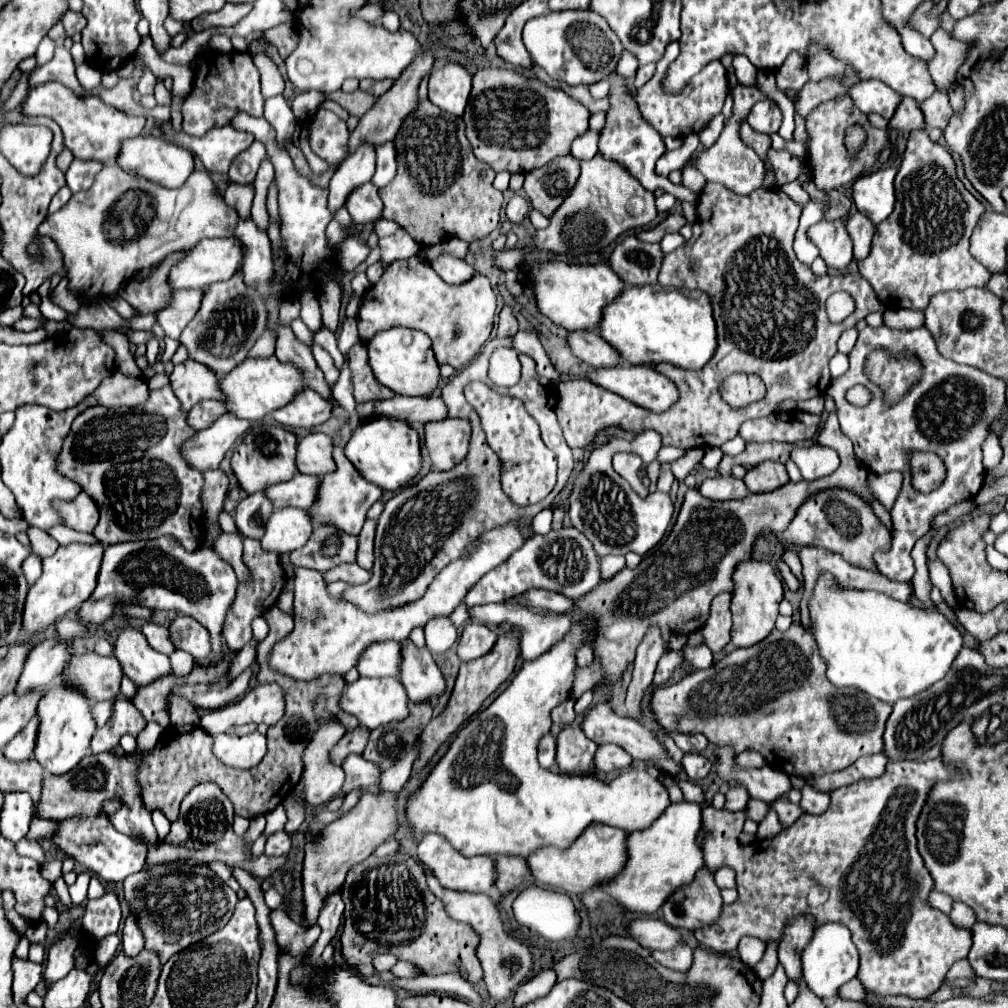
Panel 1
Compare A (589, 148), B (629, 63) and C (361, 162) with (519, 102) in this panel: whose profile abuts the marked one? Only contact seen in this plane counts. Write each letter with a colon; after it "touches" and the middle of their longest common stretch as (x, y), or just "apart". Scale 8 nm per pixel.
A: touches (574, 139)
B: apart
C: apart

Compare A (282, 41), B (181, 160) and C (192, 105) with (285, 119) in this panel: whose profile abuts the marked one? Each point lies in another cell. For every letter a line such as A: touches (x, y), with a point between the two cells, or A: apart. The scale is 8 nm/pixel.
A: apart
B: apart
C: touches (263, 107)

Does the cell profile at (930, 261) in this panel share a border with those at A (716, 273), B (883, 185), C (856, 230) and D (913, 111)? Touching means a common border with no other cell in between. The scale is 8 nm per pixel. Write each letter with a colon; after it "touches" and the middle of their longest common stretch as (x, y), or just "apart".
A: touches (873, 290)
B: touches (894, 198)
C: touches (871, 246)
D: touches (917, 129)

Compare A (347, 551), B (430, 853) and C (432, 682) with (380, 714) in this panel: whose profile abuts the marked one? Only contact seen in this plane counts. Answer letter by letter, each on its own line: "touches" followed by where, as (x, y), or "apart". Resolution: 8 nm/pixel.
A: apart
B: apart
C: touches (404, 688)

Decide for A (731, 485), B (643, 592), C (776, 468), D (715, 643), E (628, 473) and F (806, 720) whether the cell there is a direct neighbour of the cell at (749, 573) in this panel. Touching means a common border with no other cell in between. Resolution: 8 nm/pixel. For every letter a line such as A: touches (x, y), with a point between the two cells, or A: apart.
A: apart
B: touches (735, 571)
C: apart
D: touches (730, 618)
E: apart
F: touches (754, 643)

